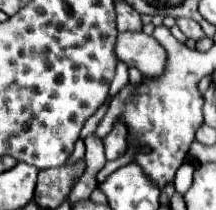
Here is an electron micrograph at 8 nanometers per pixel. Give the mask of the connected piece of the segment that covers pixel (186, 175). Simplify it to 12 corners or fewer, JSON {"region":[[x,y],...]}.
{"region":[[181,164],[175,190],[185,194],[193,180],[193,164]]}

